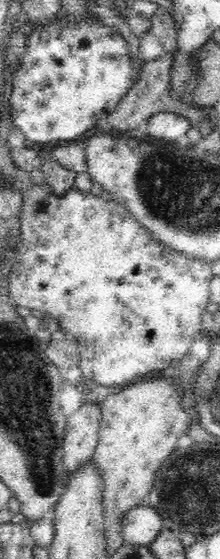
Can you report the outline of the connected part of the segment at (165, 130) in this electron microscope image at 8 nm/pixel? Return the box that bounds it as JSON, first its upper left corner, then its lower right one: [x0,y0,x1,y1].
[148,111,193,141]

